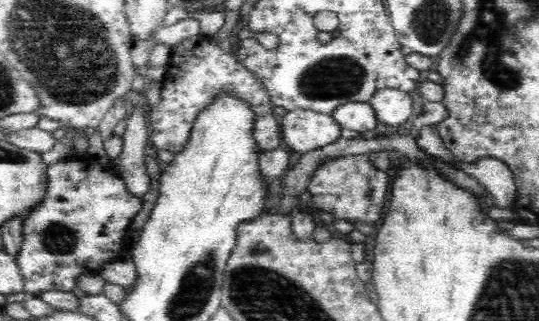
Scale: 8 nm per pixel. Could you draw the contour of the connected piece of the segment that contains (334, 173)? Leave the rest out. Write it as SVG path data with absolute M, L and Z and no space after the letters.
M367 154L344 155L324 161L314 171L306 189L311 193L314 205L322 212L332 213L335 219L348 220L353 227L380 219L389 192L386 171L376 169Z

